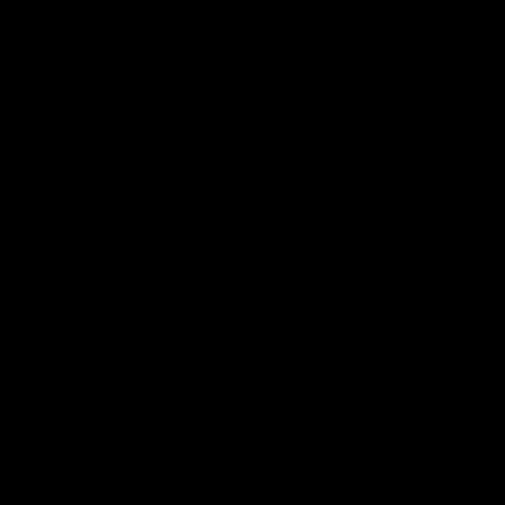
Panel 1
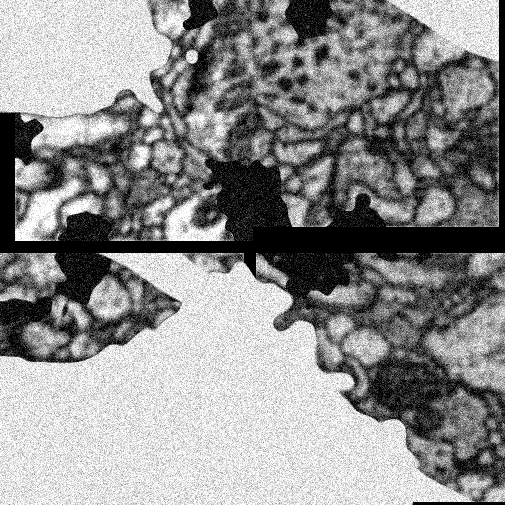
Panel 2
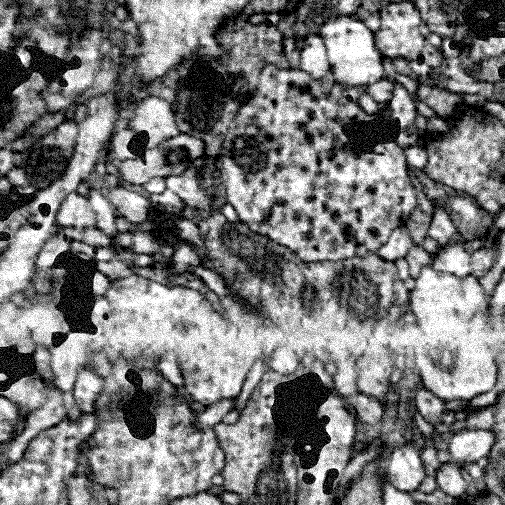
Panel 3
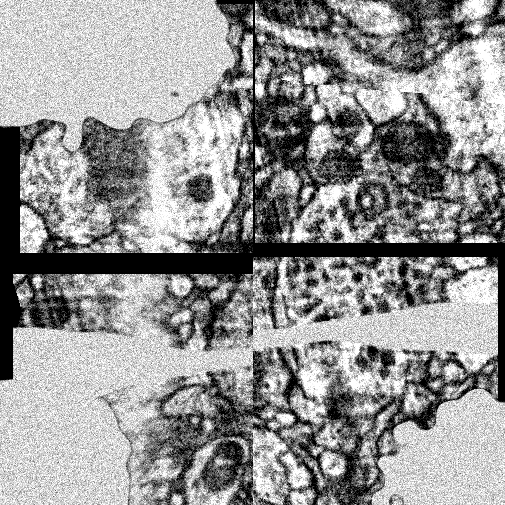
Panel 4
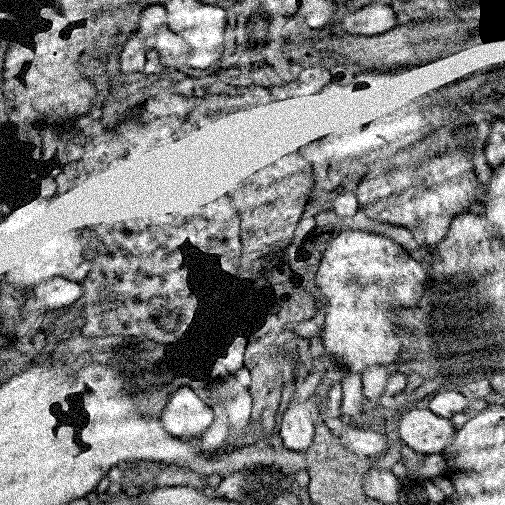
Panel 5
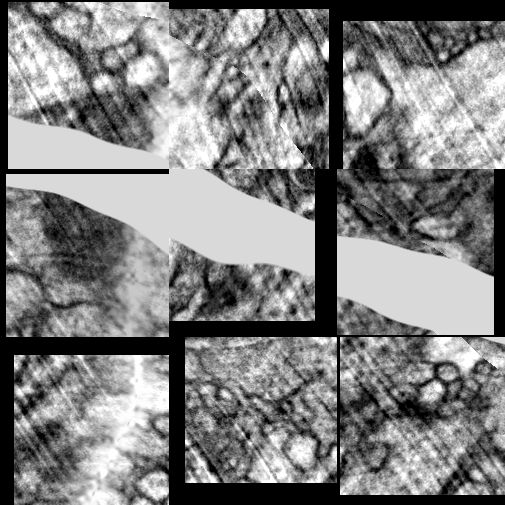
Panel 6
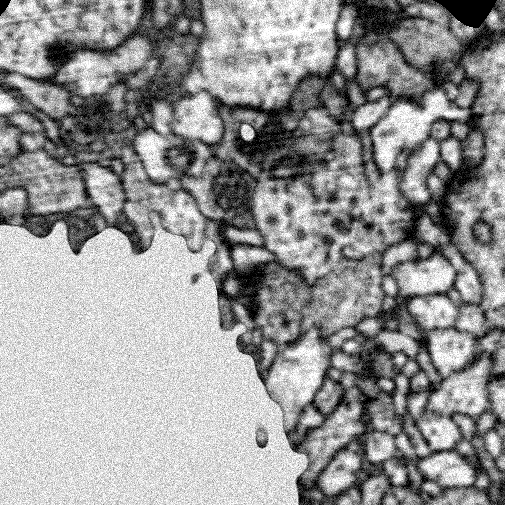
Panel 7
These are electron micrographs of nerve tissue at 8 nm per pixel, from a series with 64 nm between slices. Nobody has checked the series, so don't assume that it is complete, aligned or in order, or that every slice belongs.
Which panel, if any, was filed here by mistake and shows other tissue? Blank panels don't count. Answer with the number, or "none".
none

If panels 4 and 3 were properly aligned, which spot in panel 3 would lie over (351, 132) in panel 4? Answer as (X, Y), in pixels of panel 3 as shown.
(179, 157)

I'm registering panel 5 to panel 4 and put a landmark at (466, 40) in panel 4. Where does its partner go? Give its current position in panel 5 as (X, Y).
(78, 494)

